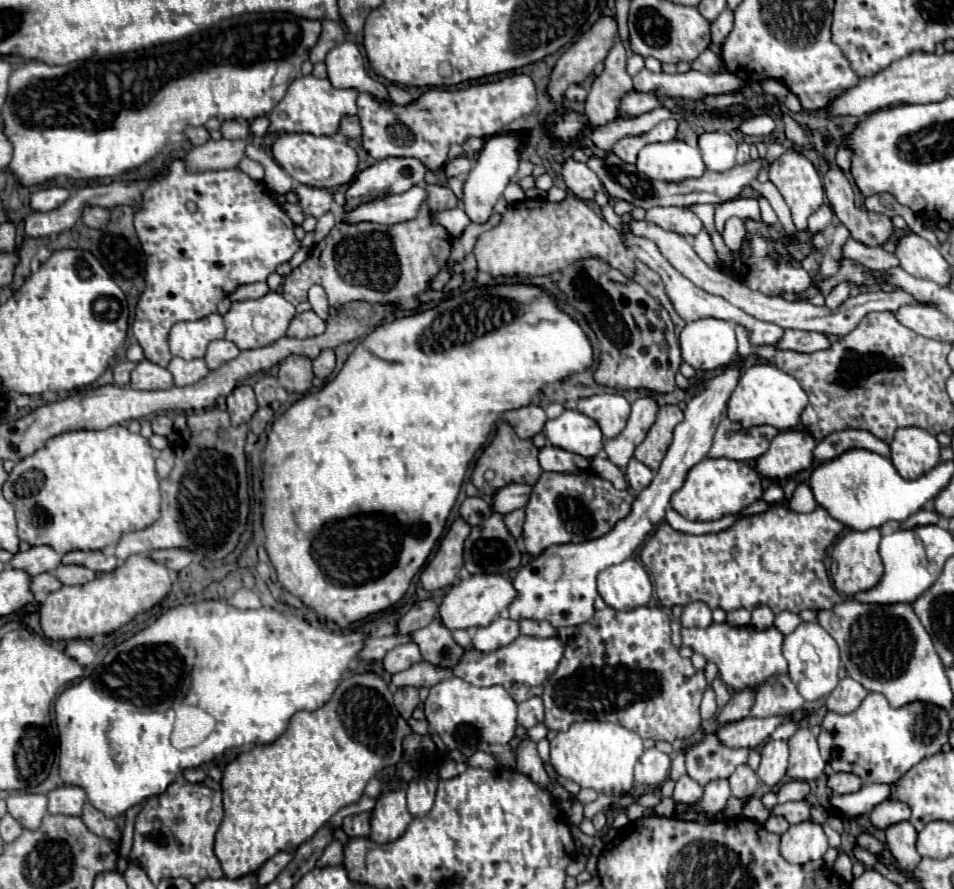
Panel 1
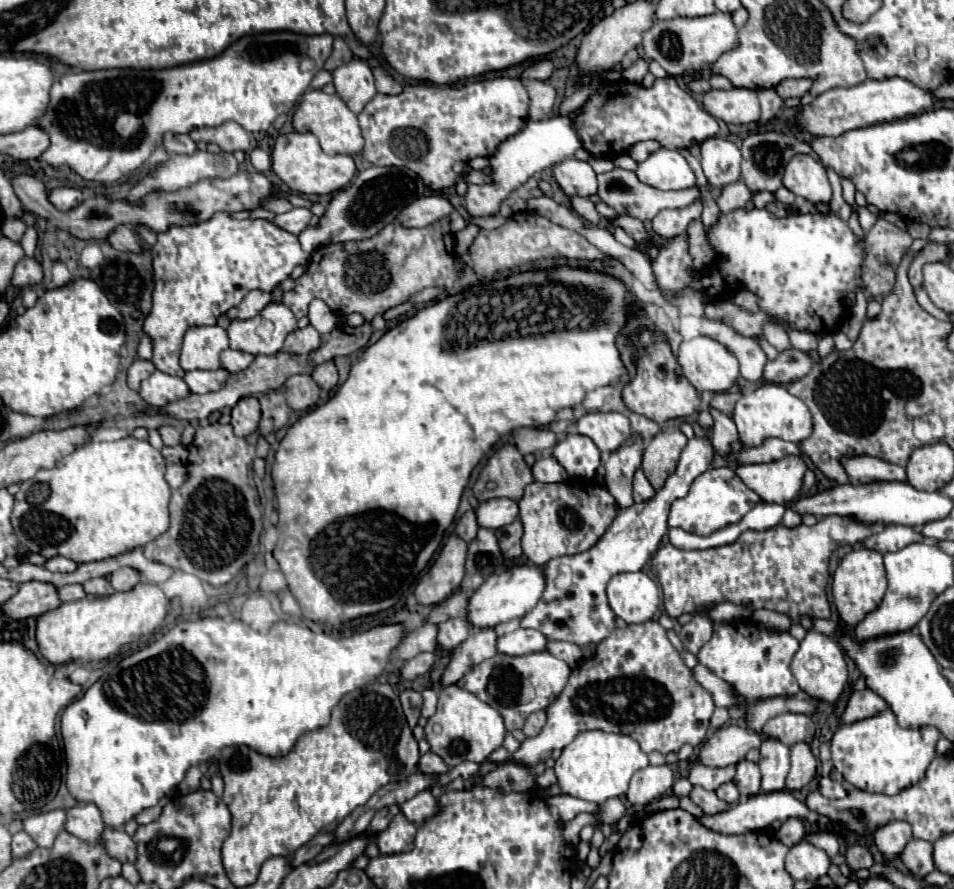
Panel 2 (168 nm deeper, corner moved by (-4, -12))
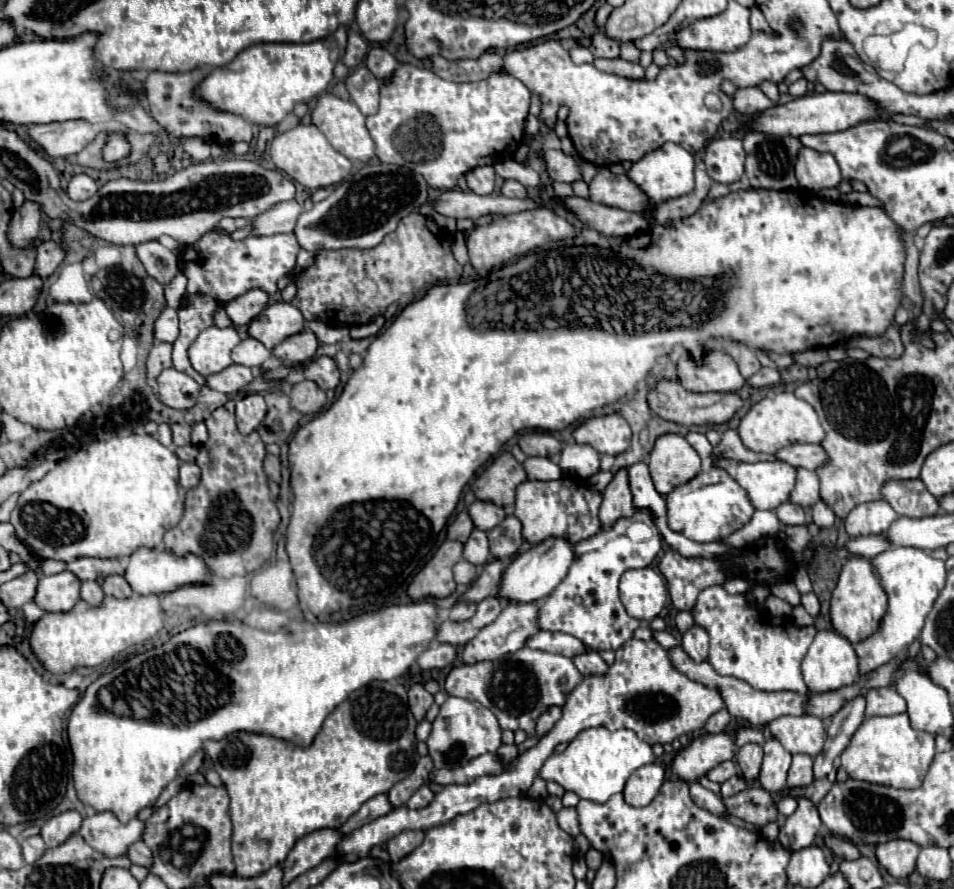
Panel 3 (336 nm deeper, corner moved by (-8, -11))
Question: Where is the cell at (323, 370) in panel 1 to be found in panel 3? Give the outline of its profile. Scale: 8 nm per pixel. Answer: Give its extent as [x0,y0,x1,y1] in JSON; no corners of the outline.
[305,357,339,389]

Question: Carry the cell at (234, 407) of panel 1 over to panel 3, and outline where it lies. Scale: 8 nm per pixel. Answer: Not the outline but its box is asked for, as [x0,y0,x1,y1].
[237,395,267,435]

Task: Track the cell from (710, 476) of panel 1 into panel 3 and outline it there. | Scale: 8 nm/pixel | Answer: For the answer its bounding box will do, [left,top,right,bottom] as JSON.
[667,467,755,543]

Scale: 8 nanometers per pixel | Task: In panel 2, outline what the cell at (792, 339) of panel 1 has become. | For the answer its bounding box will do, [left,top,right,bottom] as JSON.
[763,350,811,384]

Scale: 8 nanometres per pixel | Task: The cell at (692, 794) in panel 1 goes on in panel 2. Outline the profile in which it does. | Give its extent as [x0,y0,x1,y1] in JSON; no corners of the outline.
[689,786,729,814]

